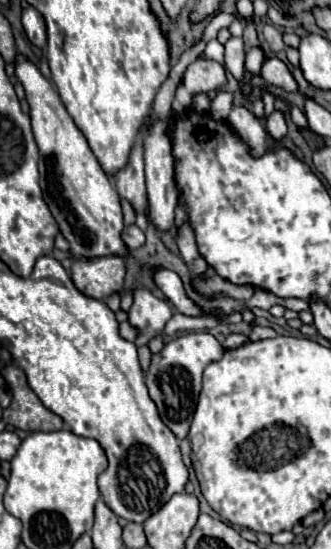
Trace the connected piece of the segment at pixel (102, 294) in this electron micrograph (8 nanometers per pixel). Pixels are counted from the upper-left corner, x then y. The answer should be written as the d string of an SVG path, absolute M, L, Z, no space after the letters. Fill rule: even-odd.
M99 257L99 259L91 259L91 261L73 259L71 279L83 295L105 301L113 293L121 293L125 289L125 261L121 257Z

